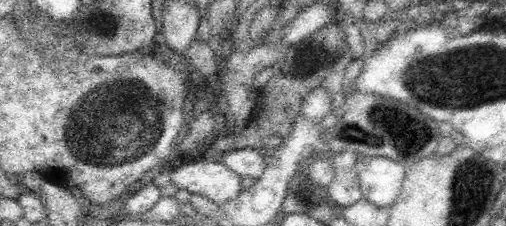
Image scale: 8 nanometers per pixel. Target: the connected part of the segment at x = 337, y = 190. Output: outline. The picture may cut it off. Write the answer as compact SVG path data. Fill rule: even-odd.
M352 150L333 155L334 177L327 185L330 199L338 209L343 209L363 198L357 178L357 154Z

